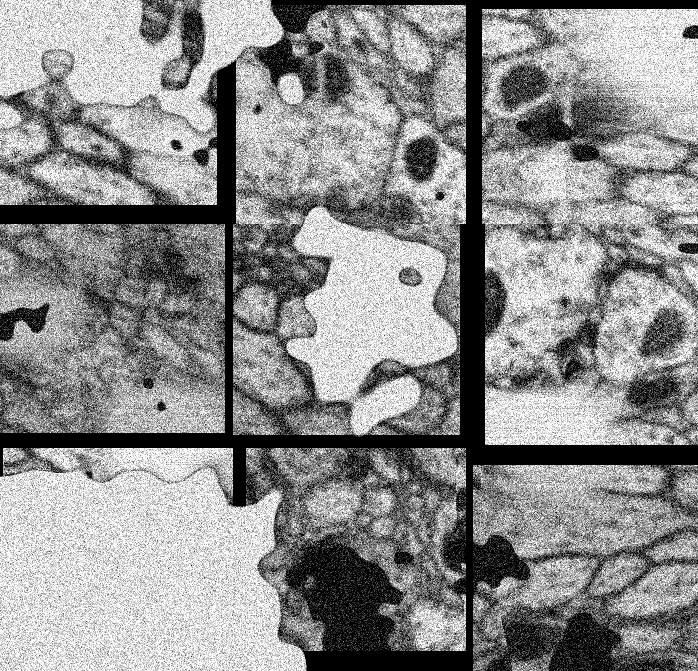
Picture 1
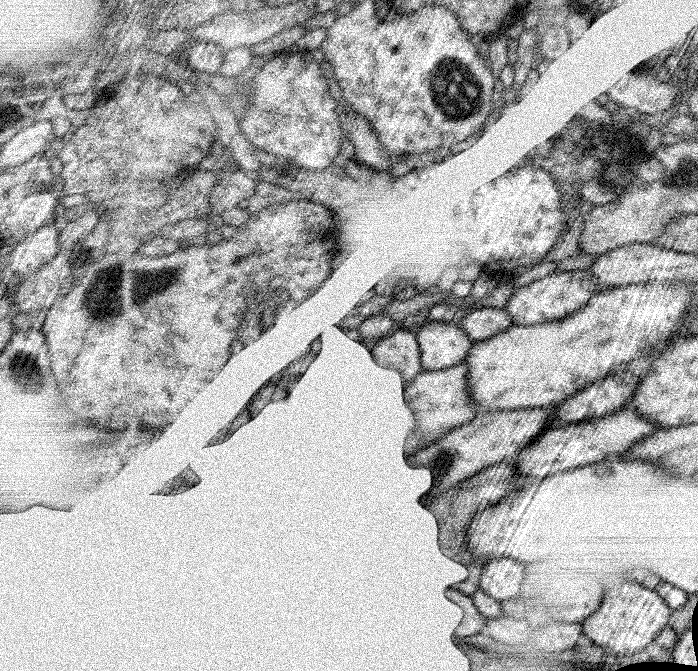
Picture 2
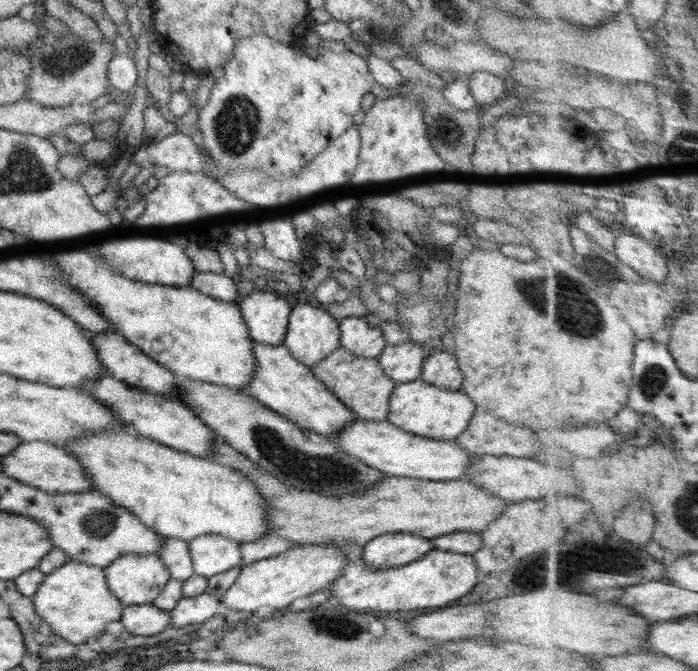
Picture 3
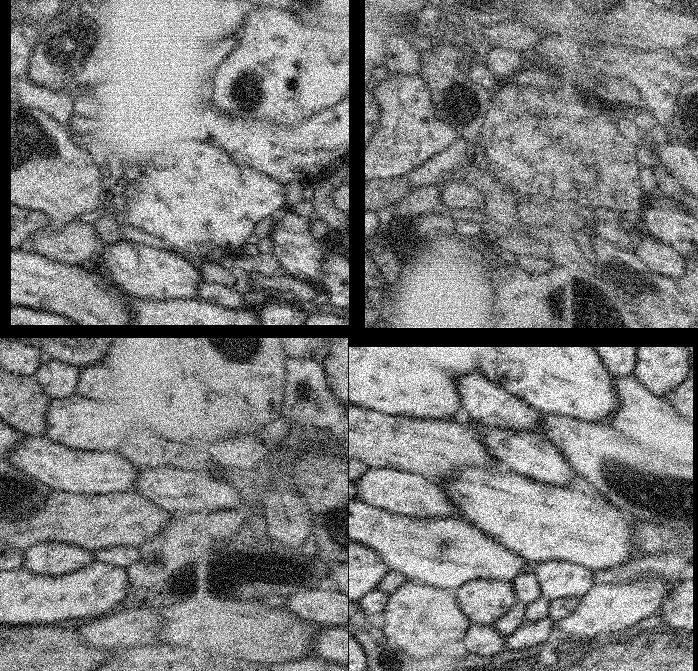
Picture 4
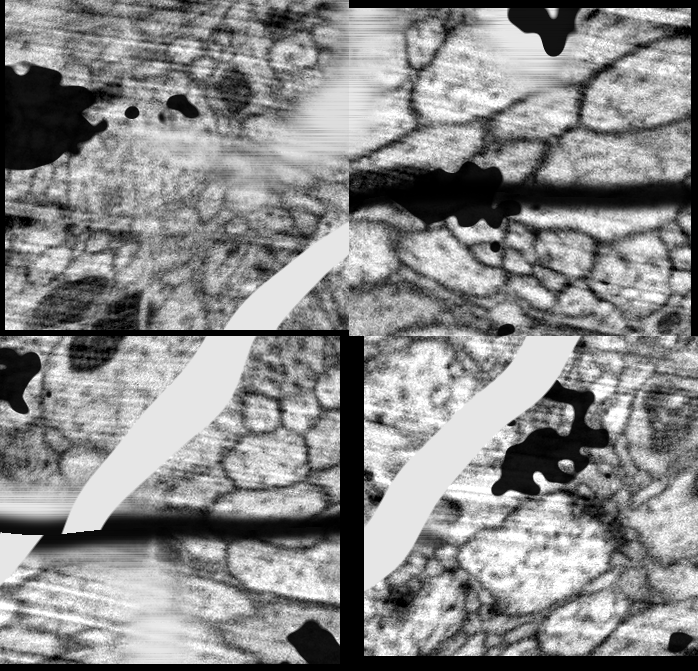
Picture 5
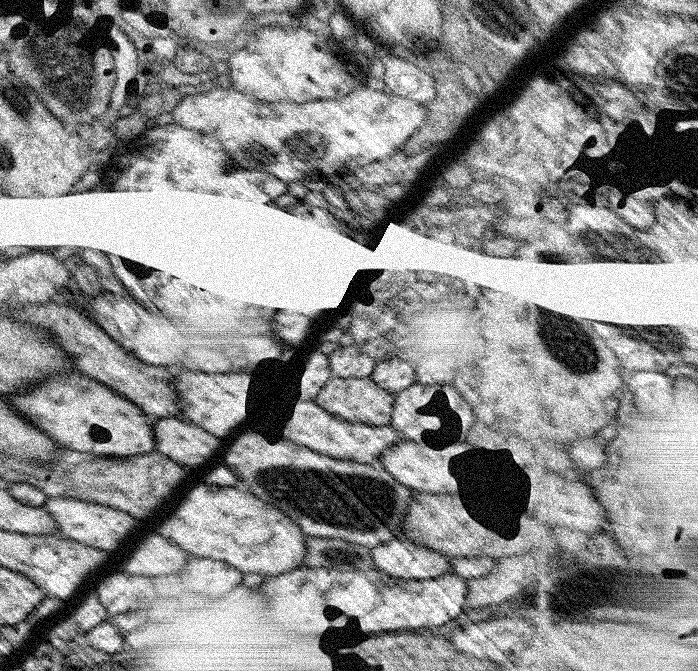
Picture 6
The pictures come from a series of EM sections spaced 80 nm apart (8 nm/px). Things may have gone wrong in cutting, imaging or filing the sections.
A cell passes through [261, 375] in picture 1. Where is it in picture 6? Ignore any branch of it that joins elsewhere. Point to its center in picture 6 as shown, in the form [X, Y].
[306, 424]

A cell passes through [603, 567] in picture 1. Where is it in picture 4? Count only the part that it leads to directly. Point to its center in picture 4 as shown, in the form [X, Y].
[50, 558]

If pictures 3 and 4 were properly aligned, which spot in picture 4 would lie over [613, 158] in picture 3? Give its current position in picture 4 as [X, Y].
[625, 127]

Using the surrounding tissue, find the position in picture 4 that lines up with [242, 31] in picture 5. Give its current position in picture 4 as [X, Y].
[450, 45]

